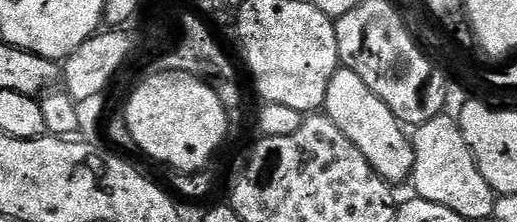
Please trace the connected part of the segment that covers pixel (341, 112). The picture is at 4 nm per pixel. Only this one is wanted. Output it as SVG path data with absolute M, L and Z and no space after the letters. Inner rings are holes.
M343 67L332 74L332 82L328 82L324 115L332 118L332 122L353 142L356 150L360 150L360 154L387 184L399 186L413 177L414 145L411 137L402 133L405 132L403 125L399 124L392 110L388 110L388 106L384 106L384 102L380 102L380 98L376 98L368 86L364 86L360 74Z

